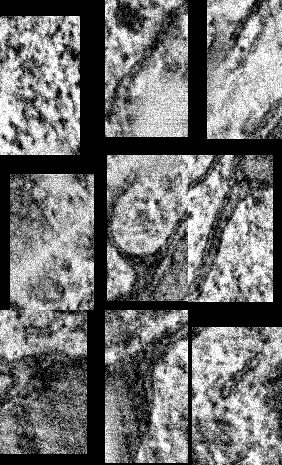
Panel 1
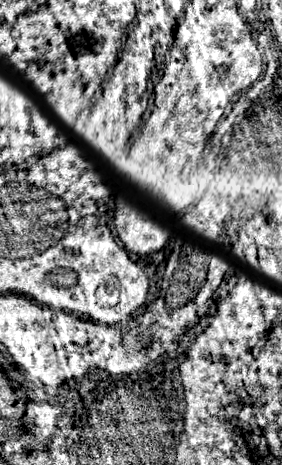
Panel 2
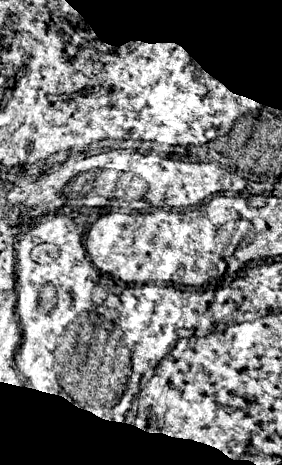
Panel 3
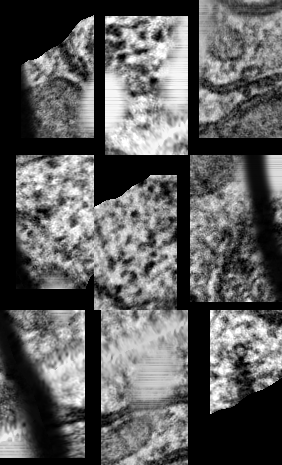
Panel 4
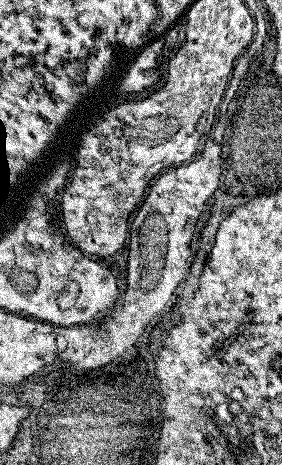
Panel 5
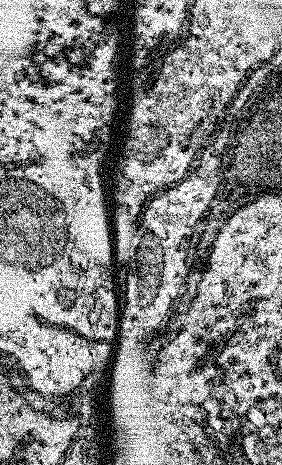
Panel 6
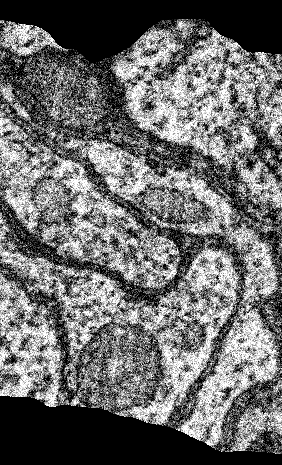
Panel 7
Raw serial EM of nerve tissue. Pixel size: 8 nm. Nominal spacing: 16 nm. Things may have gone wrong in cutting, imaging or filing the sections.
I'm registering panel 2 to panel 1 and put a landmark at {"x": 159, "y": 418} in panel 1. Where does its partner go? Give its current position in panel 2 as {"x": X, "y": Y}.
{"x": 195, "y": 415}

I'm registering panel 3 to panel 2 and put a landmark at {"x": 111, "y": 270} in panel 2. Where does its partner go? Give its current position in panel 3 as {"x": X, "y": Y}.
{"x": 65, "y": 257}

